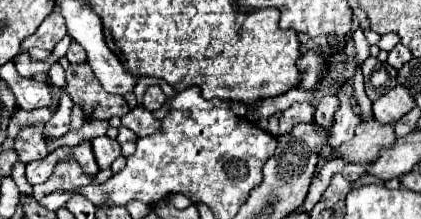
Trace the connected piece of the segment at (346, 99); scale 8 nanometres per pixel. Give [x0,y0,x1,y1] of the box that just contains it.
[327,86,361,158]

